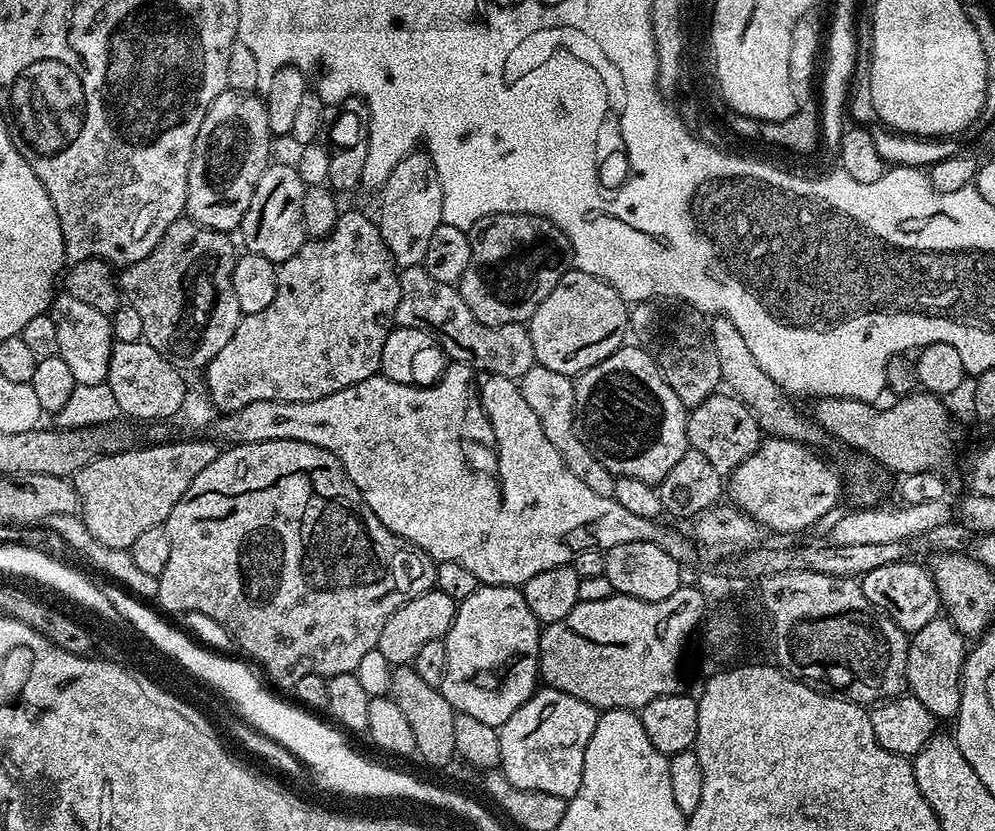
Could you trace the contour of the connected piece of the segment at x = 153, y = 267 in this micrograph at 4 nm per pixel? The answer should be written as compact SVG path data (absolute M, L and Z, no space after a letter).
M181 218L168 227L158 246L154 246L154 250L150 250L142 262L127 265L119 273L118 283L123 299L134 306L134 310L138 310L138 315L142 317L144 343L154 346L162 358L166 358L178 369L207 369L214 354L218 354L218 350L222 350L230 338L234 338L234 330L238 330L242 313L238 298L234 295L232 277L238 249L232 245L232 239L229 233L210 230L198 222Z

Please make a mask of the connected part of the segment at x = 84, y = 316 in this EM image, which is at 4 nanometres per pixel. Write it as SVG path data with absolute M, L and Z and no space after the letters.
M67 294L57 295L50 305L50 315L58 333L58 350L62 362L70 366L77 384L105 383L110 370L110 354L114 337L109 313L86 306L79 298Z

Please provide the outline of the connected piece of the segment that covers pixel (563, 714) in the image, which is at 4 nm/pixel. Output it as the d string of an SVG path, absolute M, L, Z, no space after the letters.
M547 686L541 687L539 690L533 692L530 699L521 708L514 710L514 714L510 714L508 721L498 730L500 734L499 767L502 769L504 777L518 790L538 790L546 794L558 794L566 801L571 800L574 794L578 794L578 786L582 786L582 762L586 758L586 742L590 742L590 734L594 734L597 715L597 709L592 708L586 702L582 702L582 698L574 698L574 694L566 694L562 690Z

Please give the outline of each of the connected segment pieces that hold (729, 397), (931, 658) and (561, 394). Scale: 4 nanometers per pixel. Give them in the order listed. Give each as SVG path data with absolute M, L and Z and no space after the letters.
M718 390L706 402L691 409L688 417L688 443L698 454L712 463L714 470L730 474L757 449L764 438L760 423L753 412L735 395Z
M947 615L935 616L930 622L926 622L926 626L922 626L922 630L911 633L906 658L907 691L914 698L918 698L918 702L922 702L922 706L926 706L926 710L930 710L930 714L934 714L941 721L951 721L960 712L960 679L965 655L966 638L953 626Z
M536 363L520 377L518 387L522 398L526 398L526 406L530 406L534 414L538 414L538 422L542 422L546 438L550 438L554 450L562 454L562 462L570 466L574 478L580 479L589 490L594 490L594 494L613 497L617 477L613 476L610 470L606 470L606 466L602 466L598 458L594 458L594 454L586 447L584 438L578 431L573 377L558 374L558 370L546 370L546 366Z

